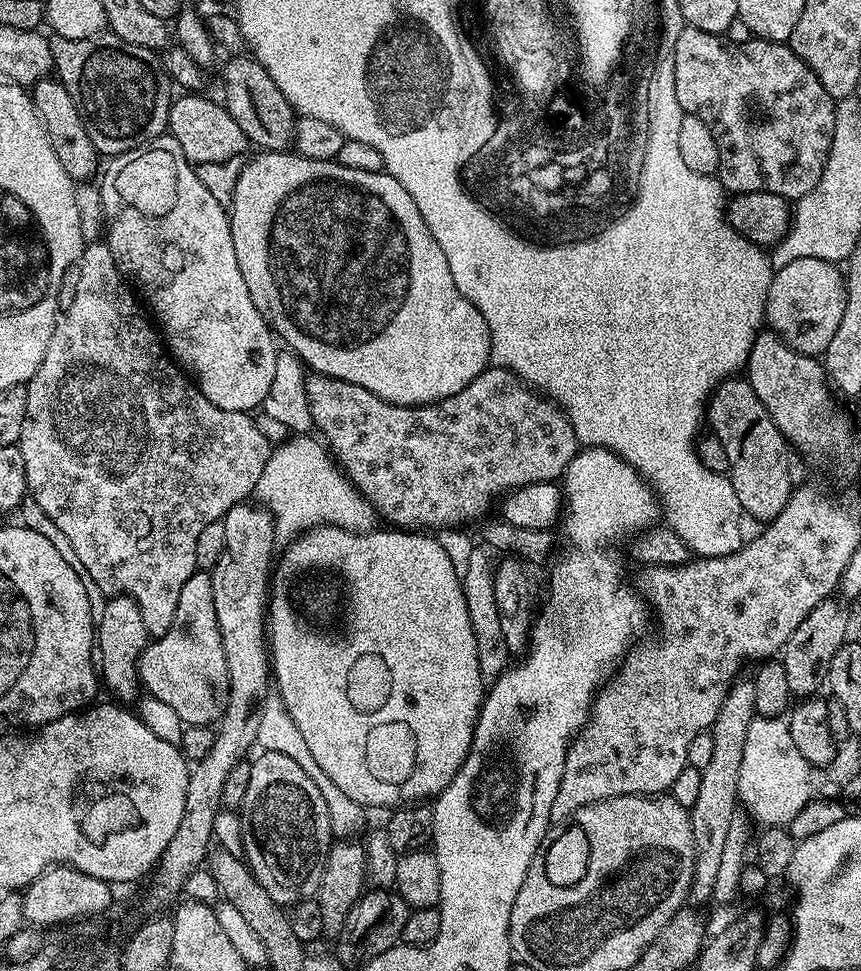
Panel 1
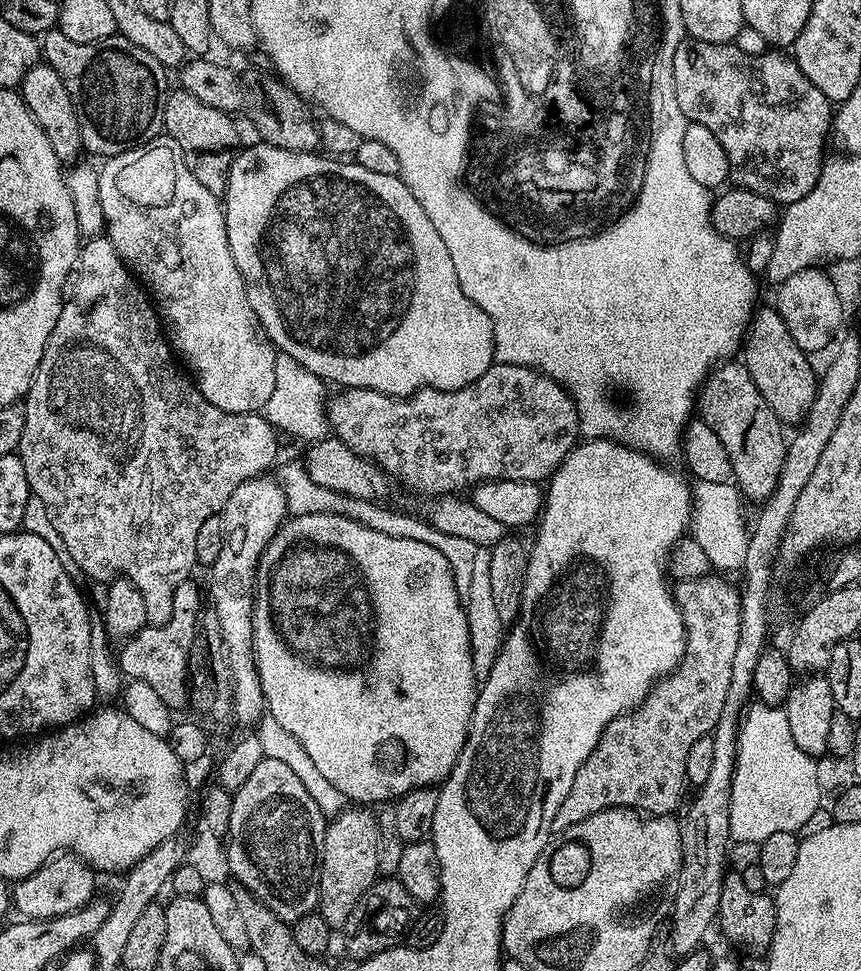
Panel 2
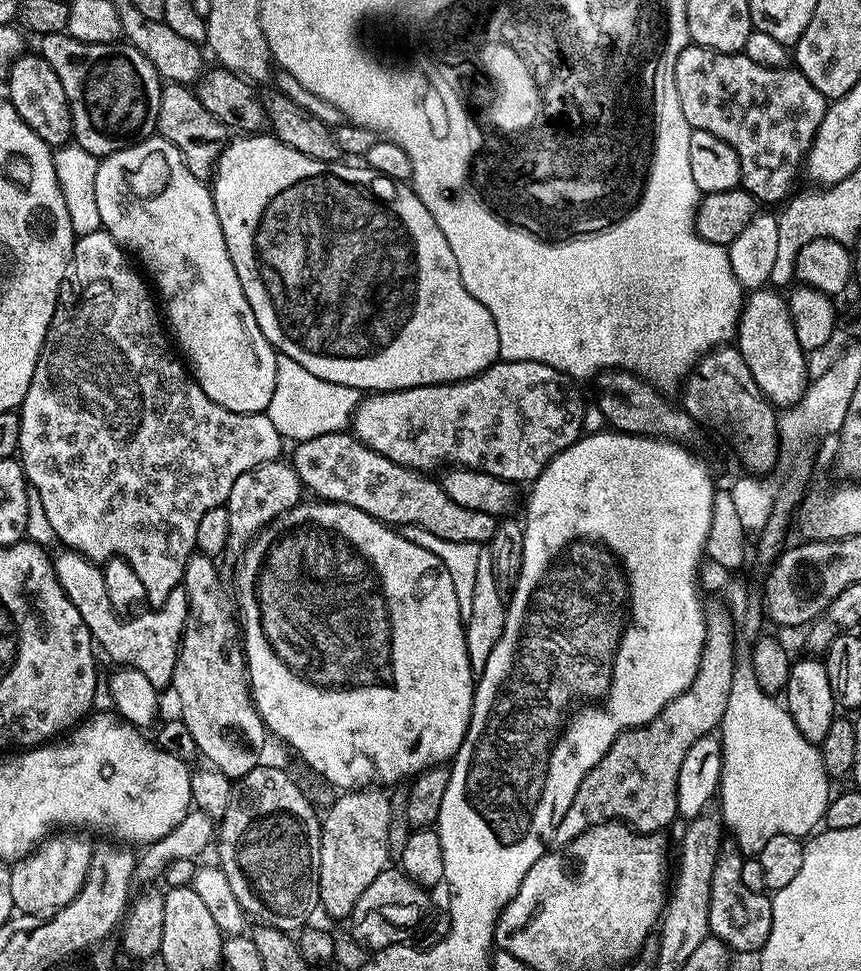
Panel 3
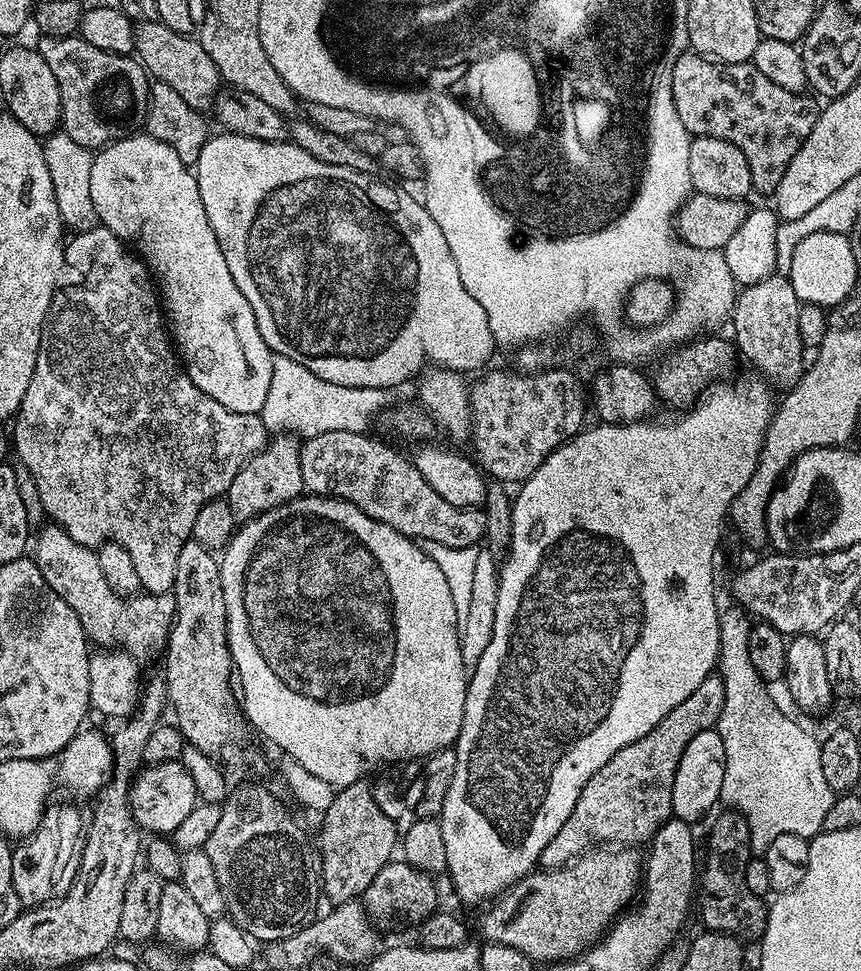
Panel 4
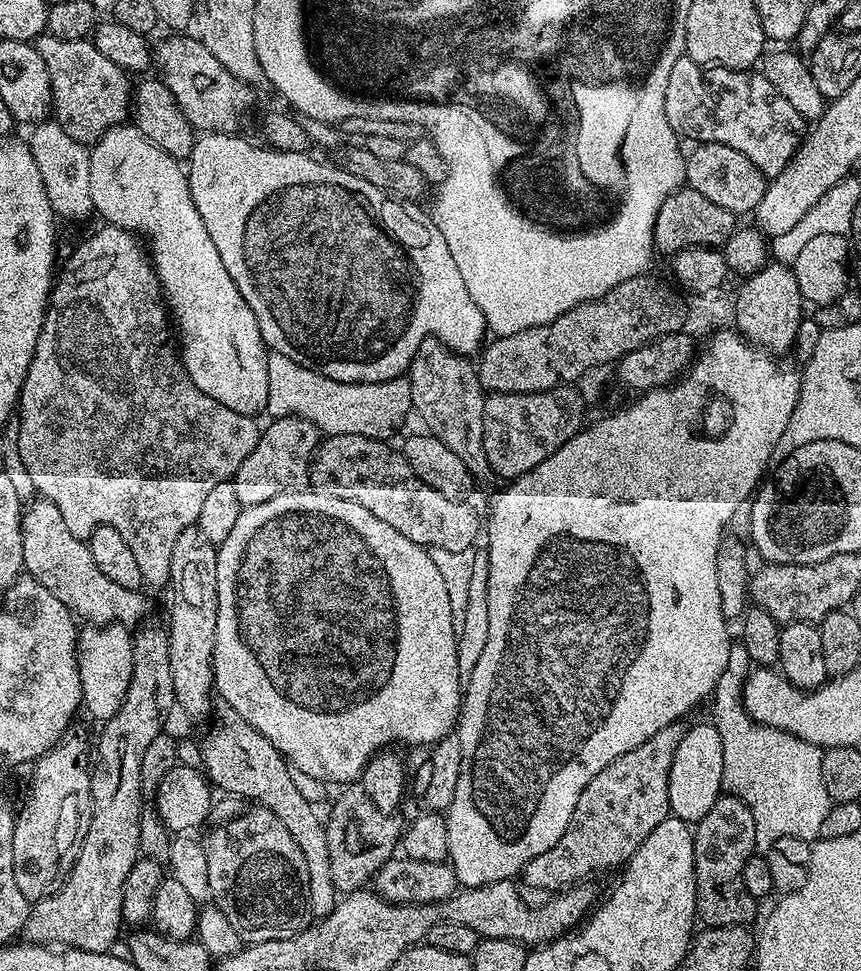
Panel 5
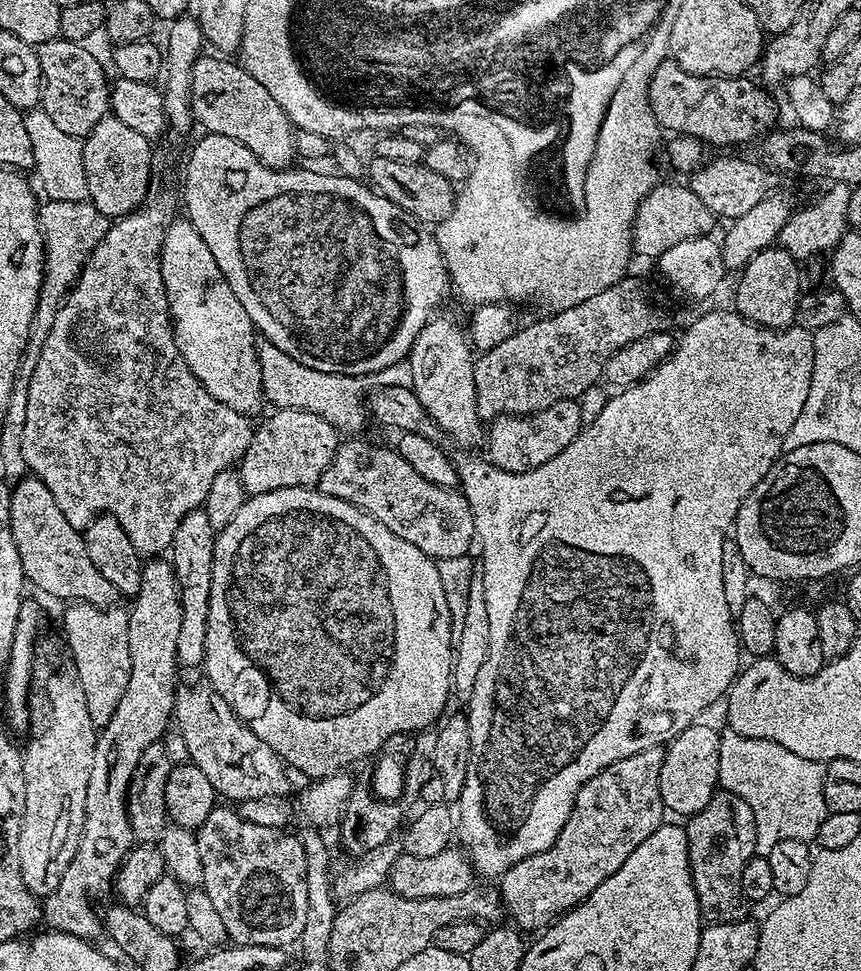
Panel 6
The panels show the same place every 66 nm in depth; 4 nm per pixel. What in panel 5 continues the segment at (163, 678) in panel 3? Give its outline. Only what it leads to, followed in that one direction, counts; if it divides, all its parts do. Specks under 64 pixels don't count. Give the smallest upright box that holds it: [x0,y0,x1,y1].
[22,498,148,626]

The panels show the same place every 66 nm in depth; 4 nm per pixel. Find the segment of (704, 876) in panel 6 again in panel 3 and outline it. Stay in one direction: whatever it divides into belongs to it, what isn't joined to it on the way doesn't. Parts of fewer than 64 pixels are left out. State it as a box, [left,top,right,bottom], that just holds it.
[708,846,772,953]

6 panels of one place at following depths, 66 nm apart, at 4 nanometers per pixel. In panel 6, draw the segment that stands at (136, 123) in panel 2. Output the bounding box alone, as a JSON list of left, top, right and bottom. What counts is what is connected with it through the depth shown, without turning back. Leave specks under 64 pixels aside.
[36,38,112,136]

